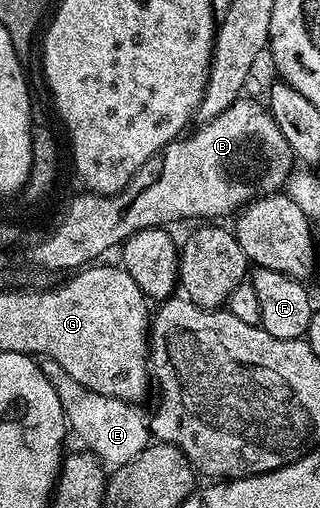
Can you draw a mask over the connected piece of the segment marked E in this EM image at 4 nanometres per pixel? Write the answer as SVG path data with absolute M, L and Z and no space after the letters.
M41 355L39 357L42 374L49 381L50 386L58 395L62 404L65 423L69 429L87 445L91 453L100 459L101 463L117 468L128 462L133 462L141 451L150 444L151 431L149 419L138 410L133 403L120 398L106 397L105 394L94 392L79 384L62 364Z

